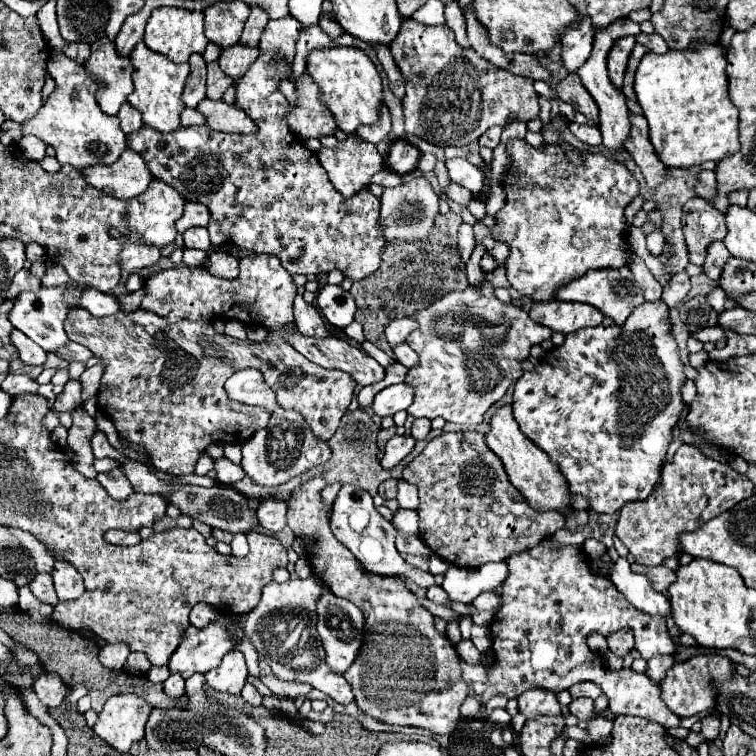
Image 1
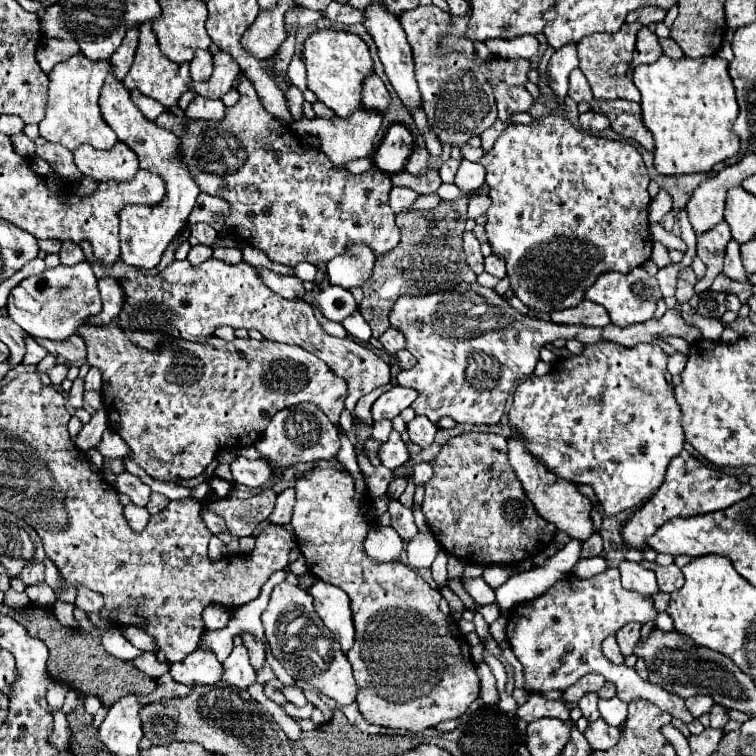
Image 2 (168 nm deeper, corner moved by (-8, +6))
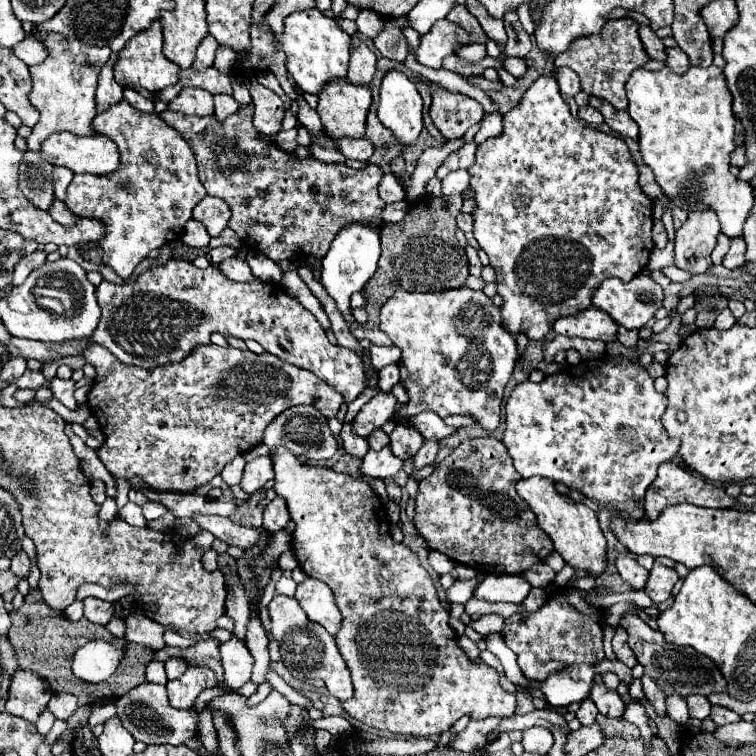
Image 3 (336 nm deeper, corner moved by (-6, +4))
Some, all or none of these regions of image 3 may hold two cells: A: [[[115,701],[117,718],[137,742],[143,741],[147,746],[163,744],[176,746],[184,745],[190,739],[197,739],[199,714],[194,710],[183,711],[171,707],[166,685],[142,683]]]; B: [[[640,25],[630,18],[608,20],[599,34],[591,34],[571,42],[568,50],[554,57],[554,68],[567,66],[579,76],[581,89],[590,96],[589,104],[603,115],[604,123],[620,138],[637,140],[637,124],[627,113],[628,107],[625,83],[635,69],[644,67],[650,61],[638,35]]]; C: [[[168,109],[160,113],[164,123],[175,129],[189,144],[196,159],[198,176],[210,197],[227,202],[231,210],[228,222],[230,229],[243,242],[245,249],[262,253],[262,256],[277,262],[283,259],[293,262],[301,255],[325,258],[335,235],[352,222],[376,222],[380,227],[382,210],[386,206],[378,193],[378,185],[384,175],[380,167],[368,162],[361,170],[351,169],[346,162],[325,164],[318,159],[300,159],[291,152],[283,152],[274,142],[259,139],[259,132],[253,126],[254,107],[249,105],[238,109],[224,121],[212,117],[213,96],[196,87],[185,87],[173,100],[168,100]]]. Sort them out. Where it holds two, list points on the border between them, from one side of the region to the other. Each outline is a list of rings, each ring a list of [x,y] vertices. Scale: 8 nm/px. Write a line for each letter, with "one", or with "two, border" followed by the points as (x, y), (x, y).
A: one
B: two, border (590, 96), (599, 96), (616, 108), (625, 110)
C: two, border (168, 109), (190, 115), (211, 116)

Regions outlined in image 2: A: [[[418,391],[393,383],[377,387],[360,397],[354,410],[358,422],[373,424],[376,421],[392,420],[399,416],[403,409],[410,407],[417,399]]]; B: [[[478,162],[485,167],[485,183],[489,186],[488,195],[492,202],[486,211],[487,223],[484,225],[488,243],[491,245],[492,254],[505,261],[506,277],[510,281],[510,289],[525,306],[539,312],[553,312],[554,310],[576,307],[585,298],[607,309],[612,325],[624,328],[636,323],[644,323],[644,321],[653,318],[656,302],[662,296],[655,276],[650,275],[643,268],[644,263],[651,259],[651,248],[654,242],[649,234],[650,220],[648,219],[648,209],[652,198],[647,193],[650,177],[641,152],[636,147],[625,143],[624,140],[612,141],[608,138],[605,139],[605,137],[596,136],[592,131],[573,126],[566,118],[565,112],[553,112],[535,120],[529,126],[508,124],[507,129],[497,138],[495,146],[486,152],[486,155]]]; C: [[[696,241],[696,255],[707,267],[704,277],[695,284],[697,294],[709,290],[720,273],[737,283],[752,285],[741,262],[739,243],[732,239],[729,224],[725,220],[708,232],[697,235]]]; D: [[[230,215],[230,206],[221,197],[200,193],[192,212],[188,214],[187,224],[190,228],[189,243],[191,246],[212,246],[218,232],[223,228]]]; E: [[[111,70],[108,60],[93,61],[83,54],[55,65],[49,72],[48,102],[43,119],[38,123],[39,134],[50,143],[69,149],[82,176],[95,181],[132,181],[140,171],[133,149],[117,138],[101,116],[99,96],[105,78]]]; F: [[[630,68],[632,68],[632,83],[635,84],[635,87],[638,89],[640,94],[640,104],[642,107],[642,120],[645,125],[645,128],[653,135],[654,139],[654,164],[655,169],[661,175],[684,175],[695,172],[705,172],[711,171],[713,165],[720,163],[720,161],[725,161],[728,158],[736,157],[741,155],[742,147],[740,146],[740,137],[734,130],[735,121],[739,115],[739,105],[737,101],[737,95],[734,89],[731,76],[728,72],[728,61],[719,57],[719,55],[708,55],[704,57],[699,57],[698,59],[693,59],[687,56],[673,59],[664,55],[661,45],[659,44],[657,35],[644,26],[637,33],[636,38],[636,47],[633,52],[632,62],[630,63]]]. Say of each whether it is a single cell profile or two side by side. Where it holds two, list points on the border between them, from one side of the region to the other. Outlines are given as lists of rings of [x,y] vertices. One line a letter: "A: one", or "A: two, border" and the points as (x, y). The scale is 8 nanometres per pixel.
A: two, border (393, 386), (383, 392), (372, 403), (370, 410), (371, 418), (374, 421)
B: two, border (642, 266), (634, 266), (623, 273), (615, 270), (603, 272), (584, 291), (584, 297)
C: two, border (731, 237), (724, 250), (722, 272)
D: two, border (189, 227), (196, 222), (202, 221), (210, 224), (218, 231)
E: two, border (119, 142), (109, 150), (94, 148), (86, 143), (80, 144), (71, 151)
F: two, border (663, 54), (648, 63), (639, 64), (634, 70)

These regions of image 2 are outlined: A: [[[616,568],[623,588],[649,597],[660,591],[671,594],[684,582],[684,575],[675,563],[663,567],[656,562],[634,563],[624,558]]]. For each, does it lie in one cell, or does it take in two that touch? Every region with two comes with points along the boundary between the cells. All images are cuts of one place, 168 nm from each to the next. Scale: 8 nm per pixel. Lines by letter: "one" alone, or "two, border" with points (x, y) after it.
A: two, border (639, 564), (650, 568), (654, 572), (656, 583), (660, 590)

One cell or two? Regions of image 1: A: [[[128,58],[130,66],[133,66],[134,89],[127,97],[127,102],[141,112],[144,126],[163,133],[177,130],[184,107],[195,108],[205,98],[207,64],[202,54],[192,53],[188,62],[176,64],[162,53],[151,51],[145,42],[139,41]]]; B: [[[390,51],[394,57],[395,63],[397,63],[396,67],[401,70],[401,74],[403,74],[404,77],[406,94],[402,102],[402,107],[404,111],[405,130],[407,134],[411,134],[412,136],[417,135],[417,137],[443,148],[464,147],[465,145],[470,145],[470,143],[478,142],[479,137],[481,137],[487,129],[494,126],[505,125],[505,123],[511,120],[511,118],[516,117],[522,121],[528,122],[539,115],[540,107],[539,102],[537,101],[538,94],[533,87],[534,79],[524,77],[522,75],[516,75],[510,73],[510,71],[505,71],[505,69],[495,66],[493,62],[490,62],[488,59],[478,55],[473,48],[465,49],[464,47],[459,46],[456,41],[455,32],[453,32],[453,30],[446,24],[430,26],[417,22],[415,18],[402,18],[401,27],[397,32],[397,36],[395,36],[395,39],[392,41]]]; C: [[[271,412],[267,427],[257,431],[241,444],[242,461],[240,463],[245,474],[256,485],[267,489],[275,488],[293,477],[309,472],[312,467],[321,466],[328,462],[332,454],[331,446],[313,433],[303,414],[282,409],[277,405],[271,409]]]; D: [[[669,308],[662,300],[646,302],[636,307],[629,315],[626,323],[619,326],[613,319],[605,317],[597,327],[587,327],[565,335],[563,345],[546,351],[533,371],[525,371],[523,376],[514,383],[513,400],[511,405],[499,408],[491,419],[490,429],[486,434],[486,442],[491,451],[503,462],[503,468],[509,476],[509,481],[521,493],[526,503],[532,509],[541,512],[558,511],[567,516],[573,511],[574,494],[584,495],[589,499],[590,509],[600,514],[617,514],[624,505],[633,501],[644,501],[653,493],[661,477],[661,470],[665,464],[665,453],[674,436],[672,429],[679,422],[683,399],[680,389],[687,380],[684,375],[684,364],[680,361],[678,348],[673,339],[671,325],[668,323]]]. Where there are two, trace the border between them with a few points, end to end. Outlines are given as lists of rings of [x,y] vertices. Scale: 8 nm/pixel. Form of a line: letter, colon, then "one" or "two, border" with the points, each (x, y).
A: two, border (188, 62), (189, 71), (180, 94), (180, 101), (184, 106)
B: one
C: one
D: two, border (510, 405), (512, 417), (518, 428), (557, 466), (573, 494)

